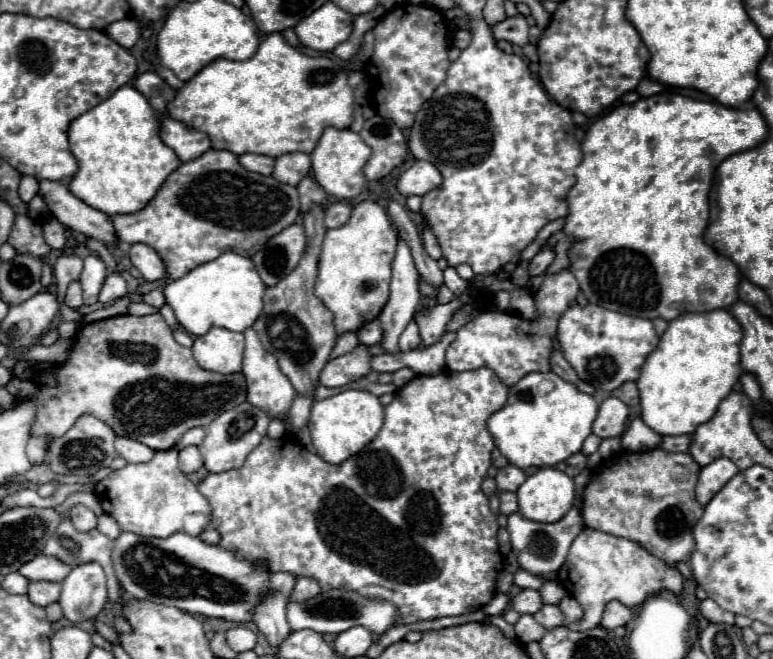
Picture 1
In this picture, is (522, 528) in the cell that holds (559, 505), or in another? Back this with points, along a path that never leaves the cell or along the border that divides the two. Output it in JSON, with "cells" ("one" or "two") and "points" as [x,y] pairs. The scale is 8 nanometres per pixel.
{"cells":"two","points":[[519,512],[526,519],[540,523],[560,521],[574,506],[577,499],[574,479]]}

